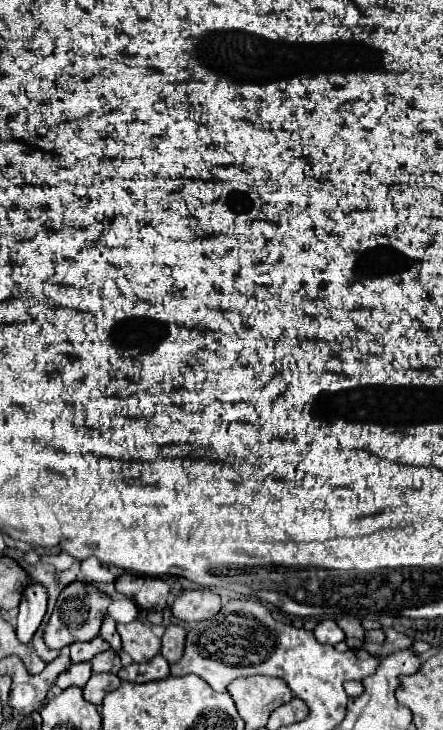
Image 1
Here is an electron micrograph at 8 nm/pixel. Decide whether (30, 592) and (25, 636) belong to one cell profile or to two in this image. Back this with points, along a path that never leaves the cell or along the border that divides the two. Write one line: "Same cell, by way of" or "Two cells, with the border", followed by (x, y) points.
Same cell, by way of (32, 621)

